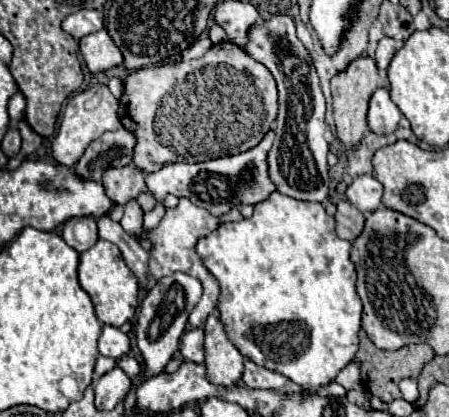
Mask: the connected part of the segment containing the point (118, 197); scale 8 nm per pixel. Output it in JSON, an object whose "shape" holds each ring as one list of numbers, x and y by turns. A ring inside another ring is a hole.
{"shape":[[131,165,119,169,107,169,103,173,103,187,113,203,125,205,129,199,147,191,145,173]]}

